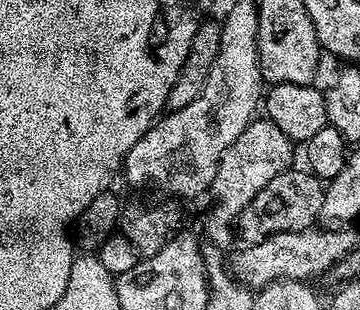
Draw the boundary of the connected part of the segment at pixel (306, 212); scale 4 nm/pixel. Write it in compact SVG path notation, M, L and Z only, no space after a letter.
M293 167L287 173L279 173L277 177L270 179L270 183L266 183L266 187L262 187L262 191L258 191L258 195L254 195L254 199L250 199L234 226L241 242L253 245L275 233L302 231L317 224L322 211L325 186L312 172L301 169Z

